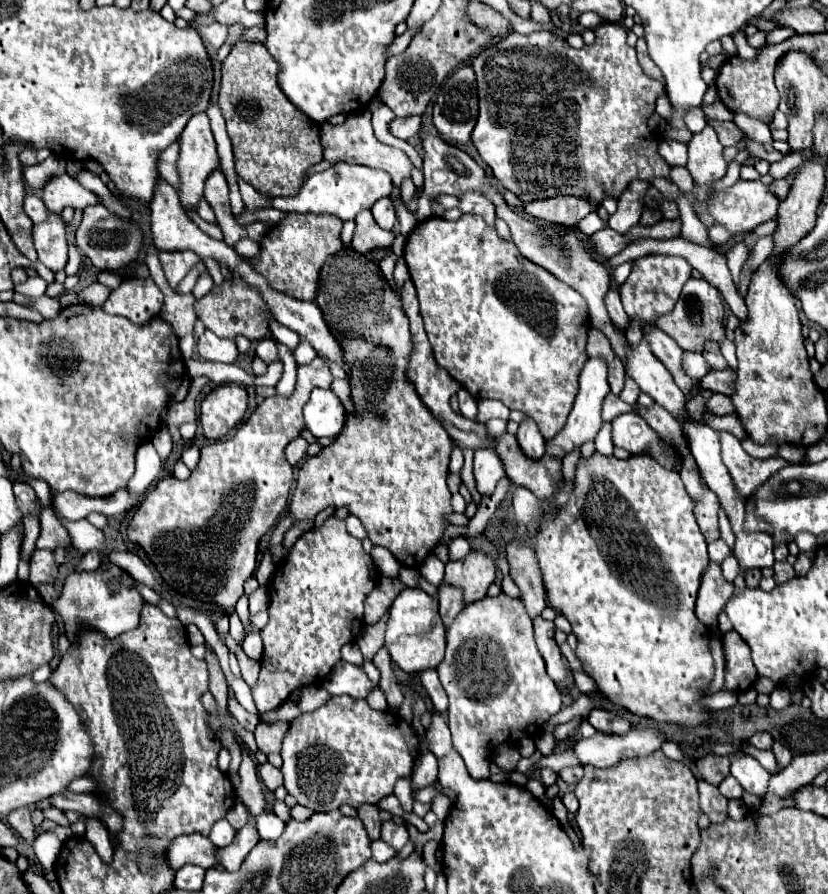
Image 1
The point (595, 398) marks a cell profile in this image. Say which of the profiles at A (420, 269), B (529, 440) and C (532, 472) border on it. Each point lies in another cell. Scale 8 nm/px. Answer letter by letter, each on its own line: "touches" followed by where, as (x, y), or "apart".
A: touches (573, 403)
B: touches (544, 447)
C: touches (553, 456)

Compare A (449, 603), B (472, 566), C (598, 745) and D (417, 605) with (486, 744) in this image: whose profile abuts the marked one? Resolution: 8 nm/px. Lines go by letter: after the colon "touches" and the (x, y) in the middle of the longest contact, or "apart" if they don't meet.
A: touches (456, 617)
B: touches (475, 600)
C: apart
D: touches (444, 649)

